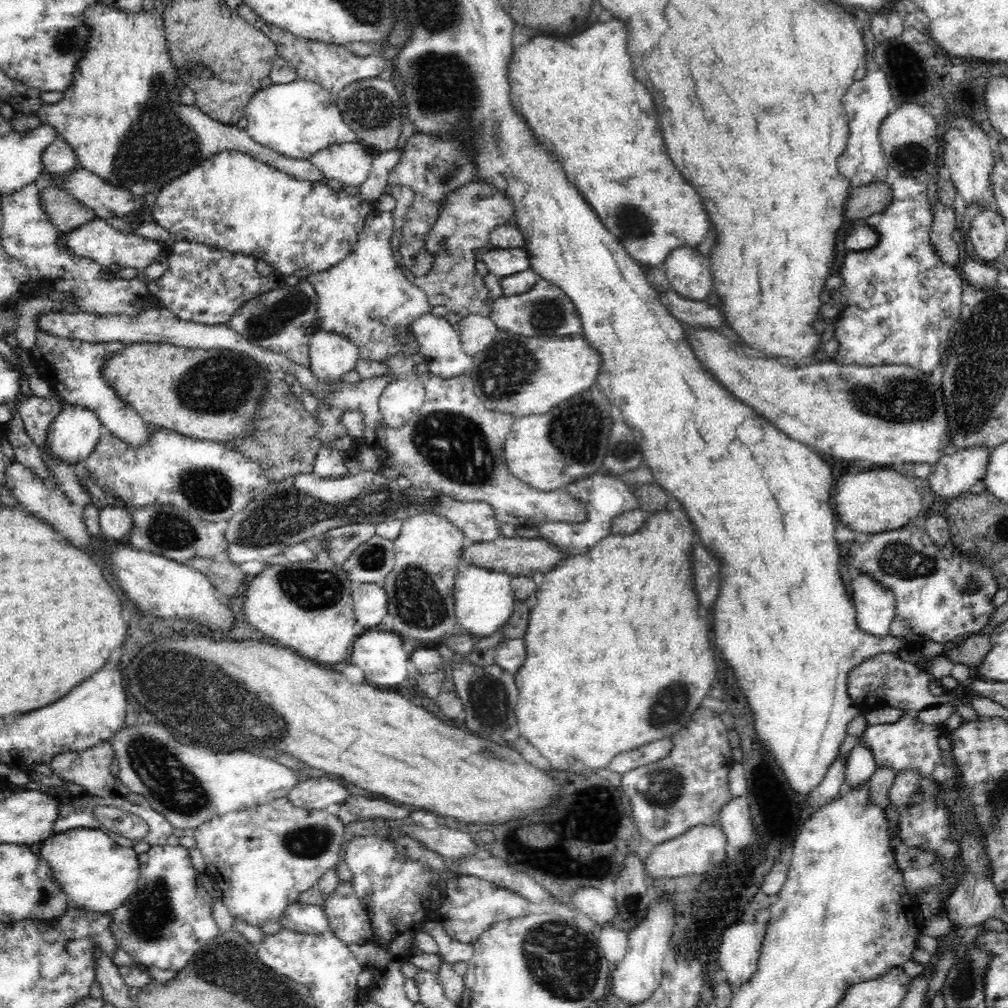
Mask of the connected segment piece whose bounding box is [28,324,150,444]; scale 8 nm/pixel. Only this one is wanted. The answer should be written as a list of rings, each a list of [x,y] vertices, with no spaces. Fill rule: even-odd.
[[[39,324],[36,344],[28,350],[28,354],[37,366],[38,372],[44,372],[48,386],[60,396],[62,404],[77,404],[97,411],[102,426],[110,430],[116,438],[125,439],[132,444],[140,444],[148,438],[150,426],[132,406],[124,403],[117,396],[117,390],[114,390],[109,379],[104,377],[105,362],[114,354],[118,354],[122,348],[124,348],[122,342],[84,342],[69,336],[52,335],[42,331]],[[41,368],[48,368],[48,370]]]

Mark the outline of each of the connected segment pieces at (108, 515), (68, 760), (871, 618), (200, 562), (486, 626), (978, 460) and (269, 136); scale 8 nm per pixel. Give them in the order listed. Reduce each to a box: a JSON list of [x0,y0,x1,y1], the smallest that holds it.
[[98,506,135,543],[51,742,131,796],[851,574,895,638],[190,558,246,598],[453,560,514,636],[929,444,992,505],[245,79,359,160]]

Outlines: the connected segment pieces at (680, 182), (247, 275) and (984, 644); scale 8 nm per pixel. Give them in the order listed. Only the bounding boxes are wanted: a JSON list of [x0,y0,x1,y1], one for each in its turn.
[[507,18,714,268],[150,240,285,326],[938,634,992,671]]

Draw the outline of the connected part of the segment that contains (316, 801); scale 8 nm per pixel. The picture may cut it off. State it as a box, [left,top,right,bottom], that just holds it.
[287,776,350,810]

